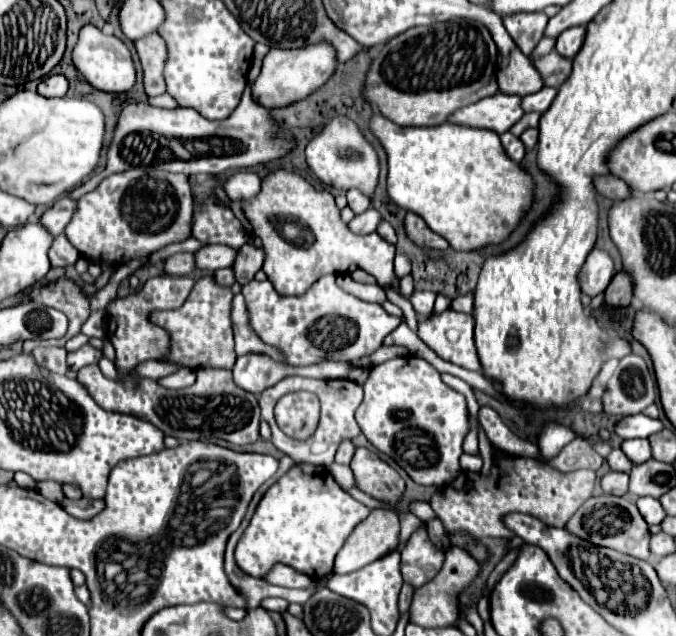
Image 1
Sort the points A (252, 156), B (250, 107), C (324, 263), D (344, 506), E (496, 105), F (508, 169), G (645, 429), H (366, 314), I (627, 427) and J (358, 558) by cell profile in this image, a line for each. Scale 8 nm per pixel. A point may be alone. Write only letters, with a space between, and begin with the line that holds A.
A B
C
D
E
F
G I
H
J

